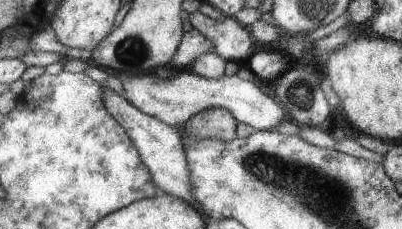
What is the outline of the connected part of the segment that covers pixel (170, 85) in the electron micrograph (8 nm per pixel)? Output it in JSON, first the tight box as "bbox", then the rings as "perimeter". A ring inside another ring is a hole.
{"bbox":[119,70,288,130],"perimeter":[[[183,70],[169,78],[160,78],[156,73],[150,73],[121,74],[119,79],[123,95],[132,105],[177,128],[184,128],[198,113],[212,108],[230,110],[240,123],[248,124],[257,130],[271,130],[288,120],[280,102],[268,97],[256,81],[246,78],[245,73],[216,79],[195,74],[191,70]]]}

